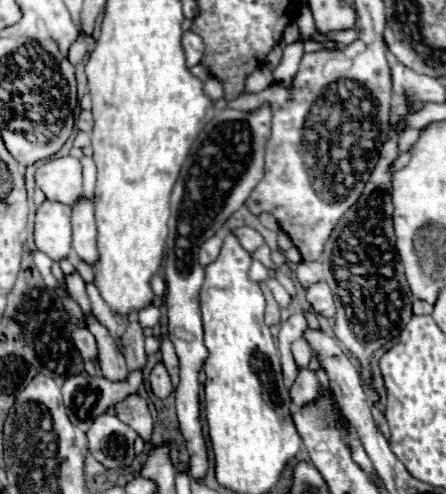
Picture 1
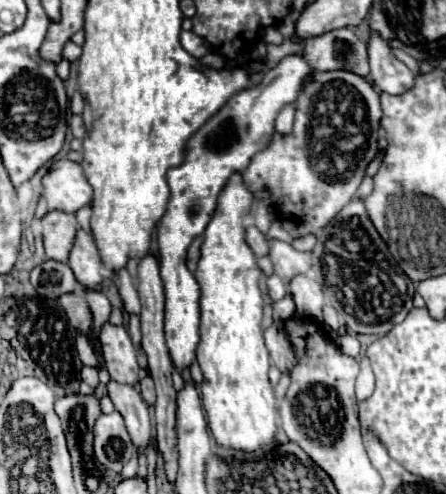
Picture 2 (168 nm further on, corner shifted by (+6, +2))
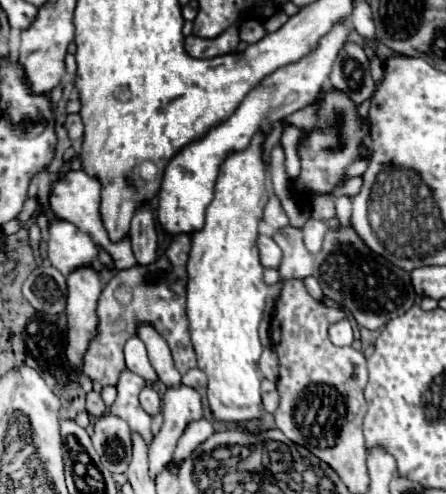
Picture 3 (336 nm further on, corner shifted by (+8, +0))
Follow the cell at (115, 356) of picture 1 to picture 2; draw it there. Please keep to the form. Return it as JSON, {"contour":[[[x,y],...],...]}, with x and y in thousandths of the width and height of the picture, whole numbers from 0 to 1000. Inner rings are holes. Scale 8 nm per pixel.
{"contour":[[[247,771],[242,804],[251,808],[260,832],[269,832],[269,840],[278,844],[283,868],[305,905],[305,917],[327,913],[327,905],[341,893],[341,864],[336,864],[336,844],[332,844],[332,820],[314,804],[314,791],[305,783]]]}

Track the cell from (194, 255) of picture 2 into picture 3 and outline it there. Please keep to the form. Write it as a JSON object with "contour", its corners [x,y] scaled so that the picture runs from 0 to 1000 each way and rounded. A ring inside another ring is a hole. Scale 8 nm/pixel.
{"contour":[[[399,476],[386,484],[368,520],[350,524],[350,532],[332,540],[300,536],[296,545],[260,549],[260,557],[229,585],[229,597],[220,605],[220,626],[215,626],[220,666],[188,715],[184,755],[193,755],[206,771],[224,771],[224,779],[260,779],[269,751],[283,743],[274,702],[296,678],[305,678],[309,650],[341,654],[350,670],[377,690],[395,747],[408,759],[439,743],[439,719],[426,694],[422,642],[417,642],[417,597],[413,597],[417,569],[422,569],[422,553],[417,553],[422,520],[426,520],[426,476]],[[327,553],[332,561],[341,557],[354,565],[327,565]]]}

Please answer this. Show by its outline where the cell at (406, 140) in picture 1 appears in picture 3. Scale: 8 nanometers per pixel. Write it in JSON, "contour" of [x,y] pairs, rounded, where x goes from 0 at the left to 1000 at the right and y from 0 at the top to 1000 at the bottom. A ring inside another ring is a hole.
{"contour":[[[812,356],[791,358],[783,362],[778,370],[767,379],[756,379],[753,383],[749,383],[744,397],[758,399],[774,395],[789,401],[807,389],[812,372],[814,372]]]}

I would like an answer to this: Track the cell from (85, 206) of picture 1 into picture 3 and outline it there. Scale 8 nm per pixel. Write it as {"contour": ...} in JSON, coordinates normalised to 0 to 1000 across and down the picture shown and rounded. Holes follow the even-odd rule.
{"contour":[[[184,536],[152,557],[152,621],[148,626],[152,626],[152,654],[157,654],[152,694],[161,694],[161,702],[152,702],[152,727],[161,727],[161,743],[170,747],[184,747],[184,719],[197,702],[197,686],[206,686],[206,678],[215,674],[215,609],[224,589],[229,589],[229,573],[224,573],[220,545],[211,536]]]}

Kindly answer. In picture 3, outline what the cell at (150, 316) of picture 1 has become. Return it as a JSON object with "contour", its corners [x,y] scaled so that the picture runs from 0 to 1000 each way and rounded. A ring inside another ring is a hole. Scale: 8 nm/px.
{"contour":[[[296,682],[283,690],[278,698],[278,727],[283,727],[283,743],[291,751],[300,751],[305,759],[323,763],[327,771],[354,771],[354,759],[350,751],[341,747],[336,731],[332,731],[332,719],[327,719],[327,698],[309,686],[309,682]]]}

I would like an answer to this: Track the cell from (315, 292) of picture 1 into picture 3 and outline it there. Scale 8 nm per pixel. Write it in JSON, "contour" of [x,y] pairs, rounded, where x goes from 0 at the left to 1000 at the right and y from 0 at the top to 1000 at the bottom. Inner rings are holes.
{"contour":[[[776,646],[740,658],[735,674],[740,674],[740,690],[749,698],[785,698],[789,694],[789,662]]]}

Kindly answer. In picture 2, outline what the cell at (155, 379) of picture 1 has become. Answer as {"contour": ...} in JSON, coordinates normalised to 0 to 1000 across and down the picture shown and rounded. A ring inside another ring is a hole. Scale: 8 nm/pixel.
{"contour":[[[332,759],[327,767],[314,771],[314,796],[318,796],[318,808],[336,820],[345,820],[345,804],[350,804],[350,791],[345,791],[345,771],[341,763]]]}

